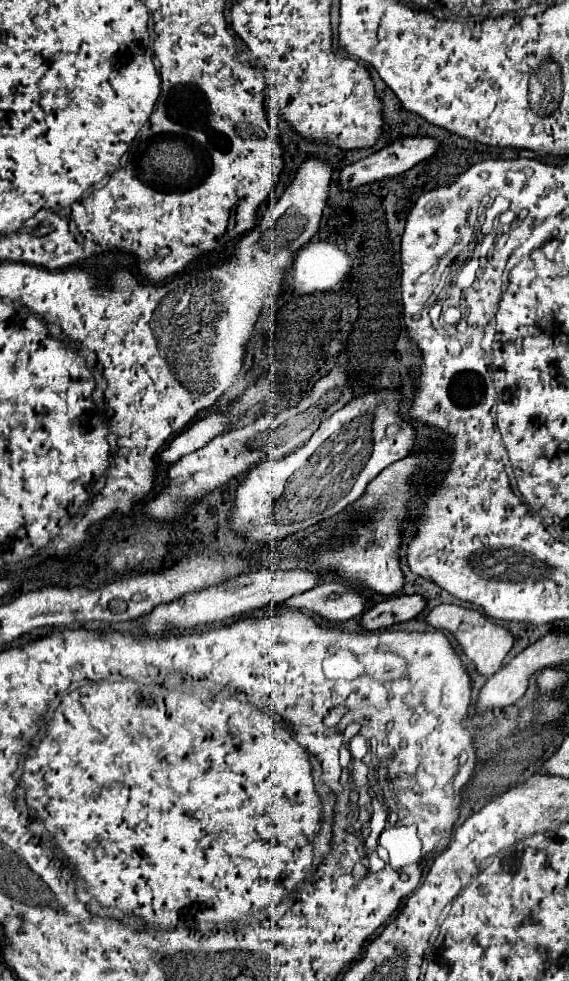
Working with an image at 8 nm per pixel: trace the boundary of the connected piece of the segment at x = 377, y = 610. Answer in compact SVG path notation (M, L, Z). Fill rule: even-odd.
M419 594L393 596L393 598L387 598L387 600L375 604L373 608L365 610L361 614L359 624L363 630L369 630L369 632L383 630L393 624L407 622L407 620L415 618L423 608L425 608L425 598Z

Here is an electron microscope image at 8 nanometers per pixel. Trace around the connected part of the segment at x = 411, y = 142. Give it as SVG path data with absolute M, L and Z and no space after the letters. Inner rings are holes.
M415 136L415 138L401 138L401 140L395 140L391 146L385 146L383 150L359 160L359 162L353 162L349 166L345 166L343 170L339 170L339 178L337 178L337 184L341 190L355 190L363 184L373 184L373 182L379 182L383 178L393 178L393 176L399 176L403 172L407 172L409 168L413 168L415 164L419 164L421 160L429 158L435 150L439 148L437 140L435 138L429 138L429 136Z

